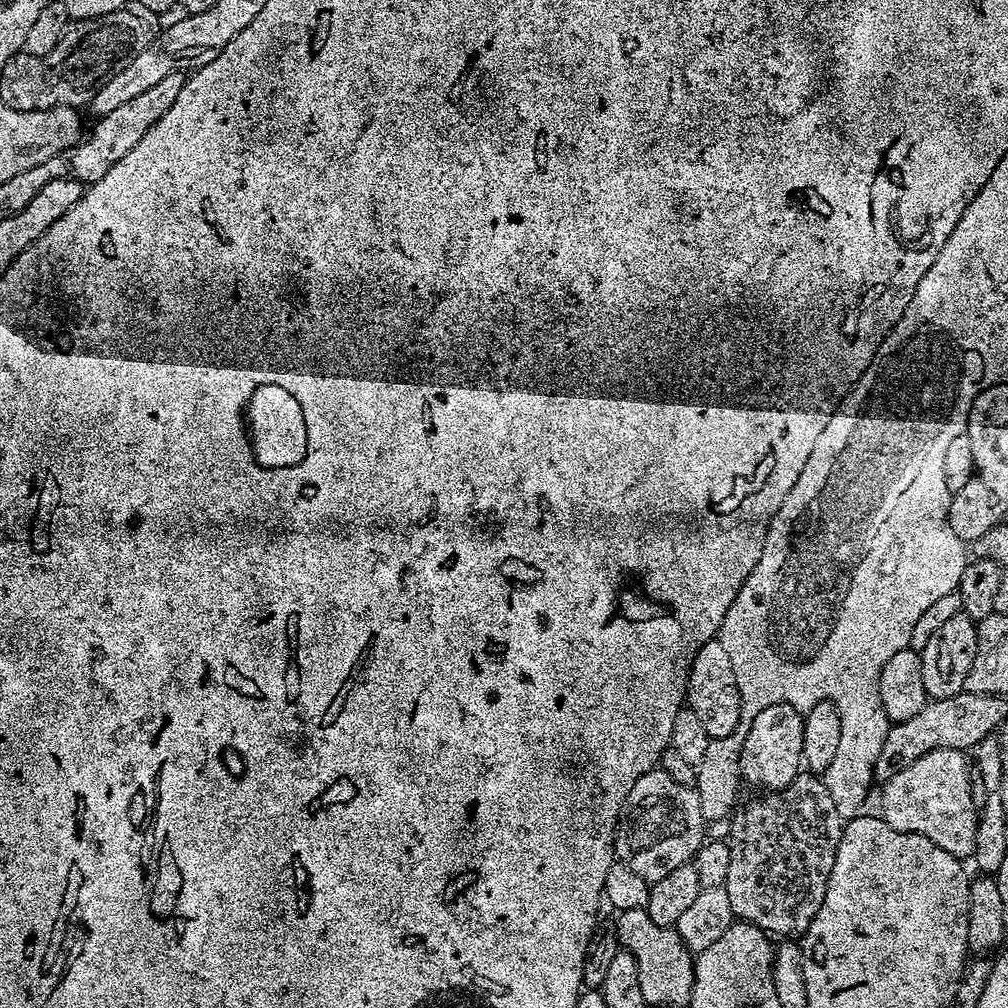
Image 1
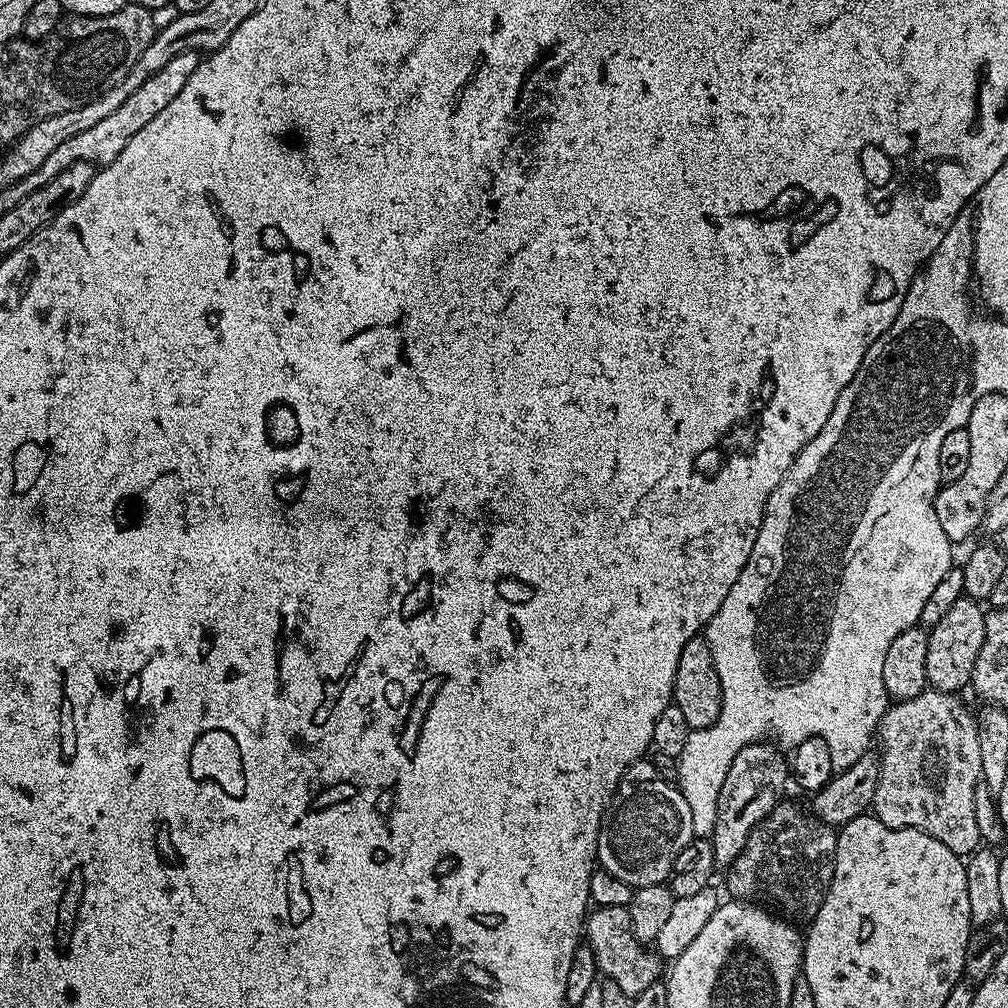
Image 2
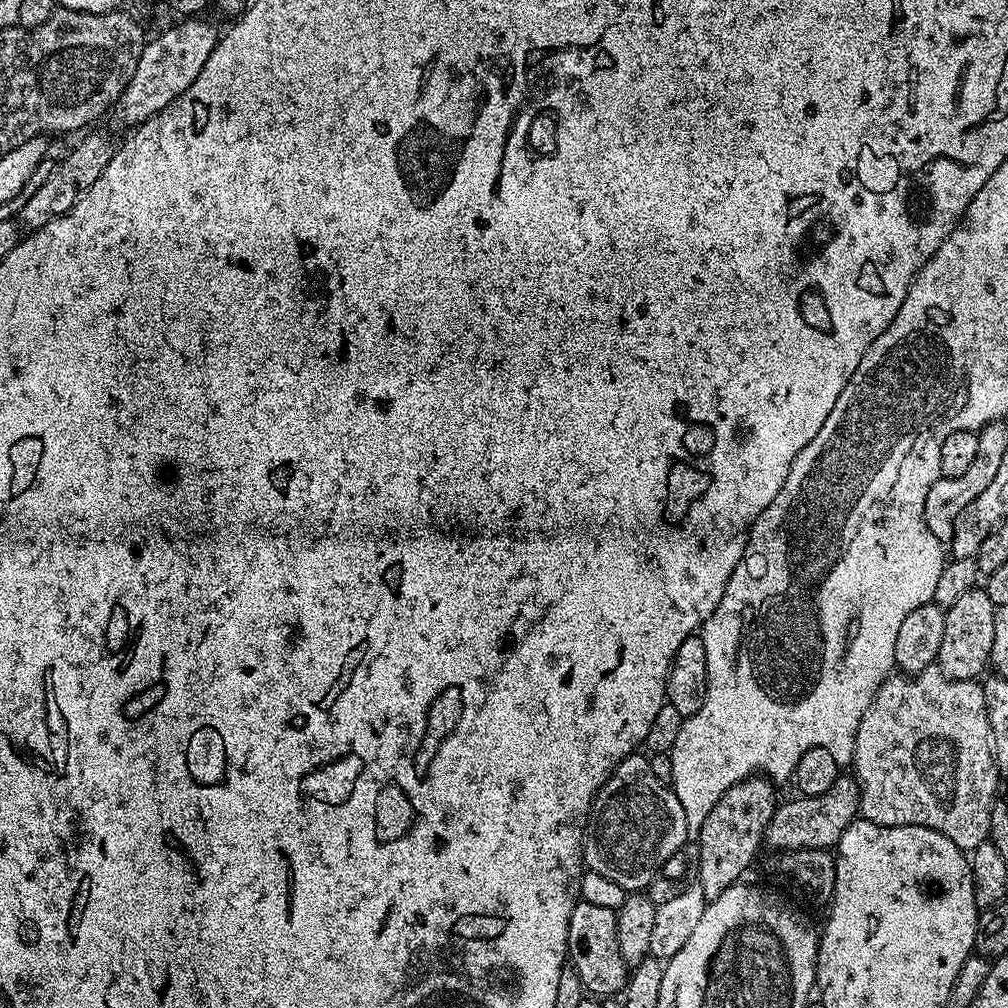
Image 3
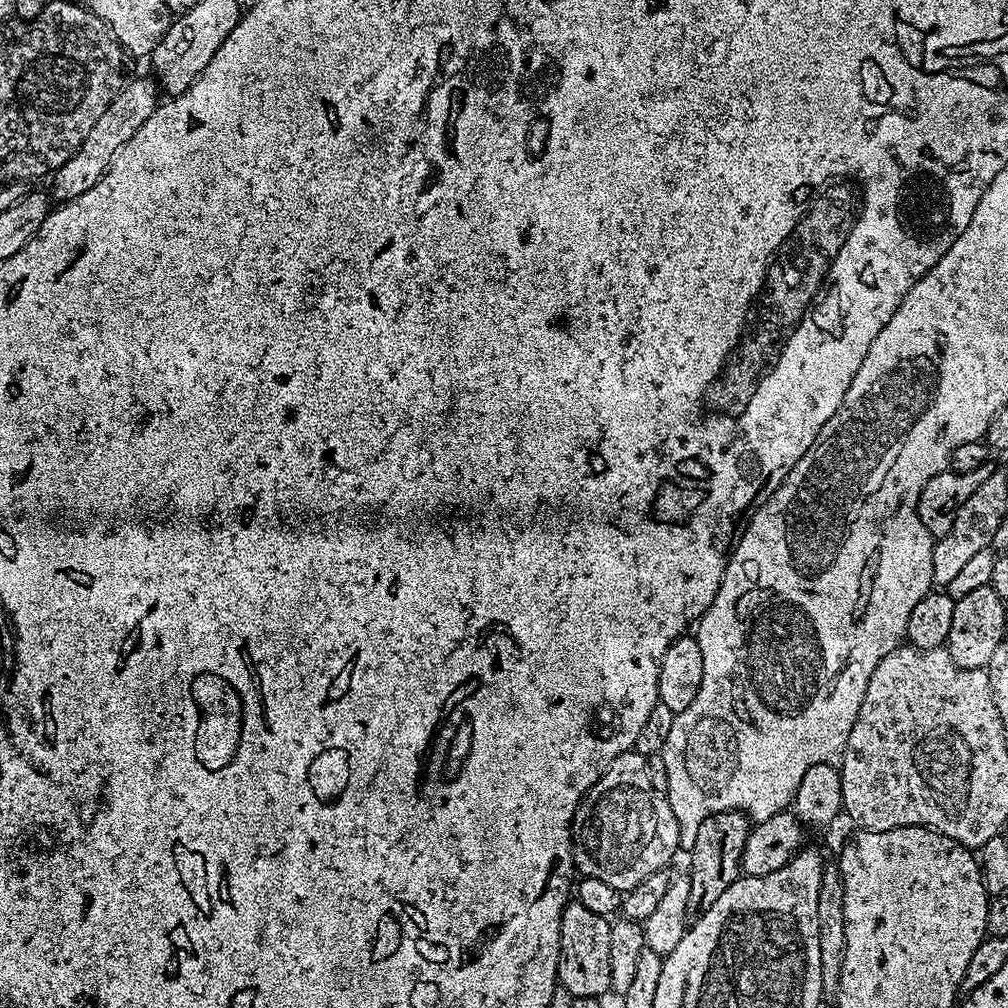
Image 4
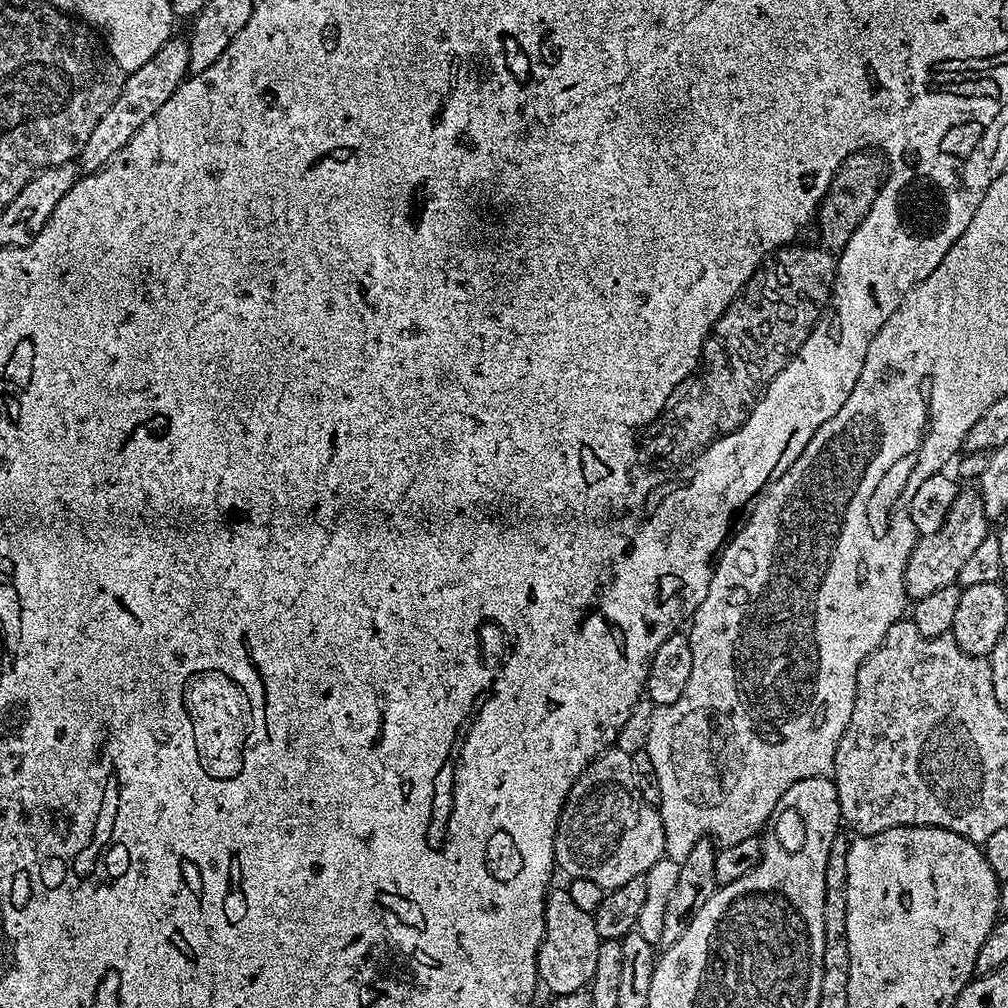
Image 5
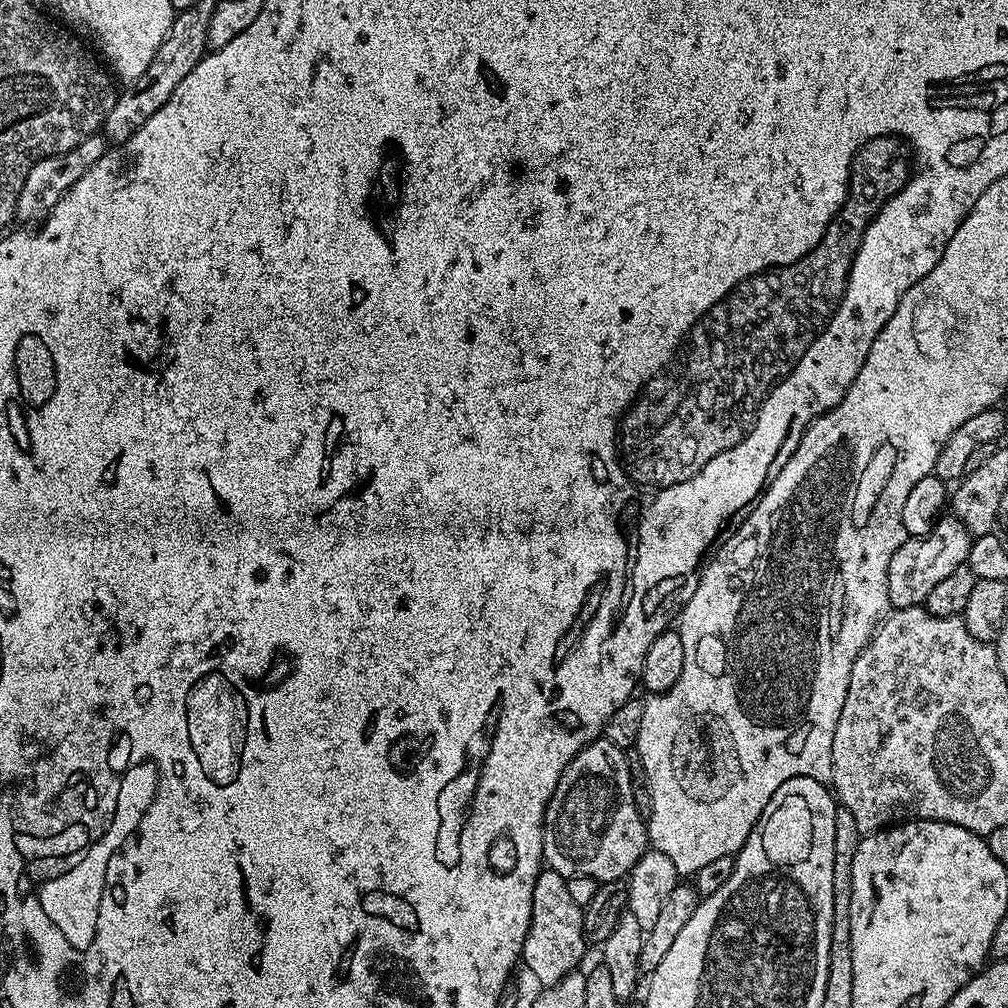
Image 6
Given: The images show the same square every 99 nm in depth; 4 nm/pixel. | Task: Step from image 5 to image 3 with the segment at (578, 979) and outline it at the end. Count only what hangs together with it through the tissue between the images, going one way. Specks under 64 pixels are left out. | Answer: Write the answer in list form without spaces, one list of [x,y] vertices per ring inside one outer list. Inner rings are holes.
[[[578,902],[574,914],[570,914],[570,934],[568,935],[568,960],[578,974],[585,993],[596,998],[616,998],[623,993],[630,975],[618,948],[618,922],[615,912],[606,906],[590,906]]]

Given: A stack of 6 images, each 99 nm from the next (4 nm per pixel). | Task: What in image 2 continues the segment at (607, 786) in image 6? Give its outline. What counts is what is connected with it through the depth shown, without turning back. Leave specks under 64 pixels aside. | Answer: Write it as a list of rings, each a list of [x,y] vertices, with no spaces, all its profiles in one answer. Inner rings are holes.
[[[641,758],[622,774],[616,793],[612,795],[612,803],[600,820],[596,859],[603,871],[614,874],[614,878],[622,878],[622,882],[626,882],[632,889],[645,888],[665,883],[671,877],[674,858],[678,858],[678,854],[682,854],[684,847],[693,839],[690,806],[686,806],[686,798],[680,793],[679,787],[663,780],[651,759]]]

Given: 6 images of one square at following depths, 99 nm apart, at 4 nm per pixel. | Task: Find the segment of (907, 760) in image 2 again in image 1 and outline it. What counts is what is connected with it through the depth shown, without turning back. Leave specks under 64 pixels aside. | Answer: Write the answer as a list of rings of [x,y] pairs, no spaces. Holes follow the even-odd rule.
[[[935,748],[922,754],[883,781],[884,793],[880,796],[878,809],[882,819],[894,826],[894,830],[922,834],[922,838],[930,838],[934,846],[942,846],[946,854],[961,862],[971,857],[972,835],[976,833],[978,815],[977,801],[972,801],[974,784],[964,773],[964,756],[959,748]]]

